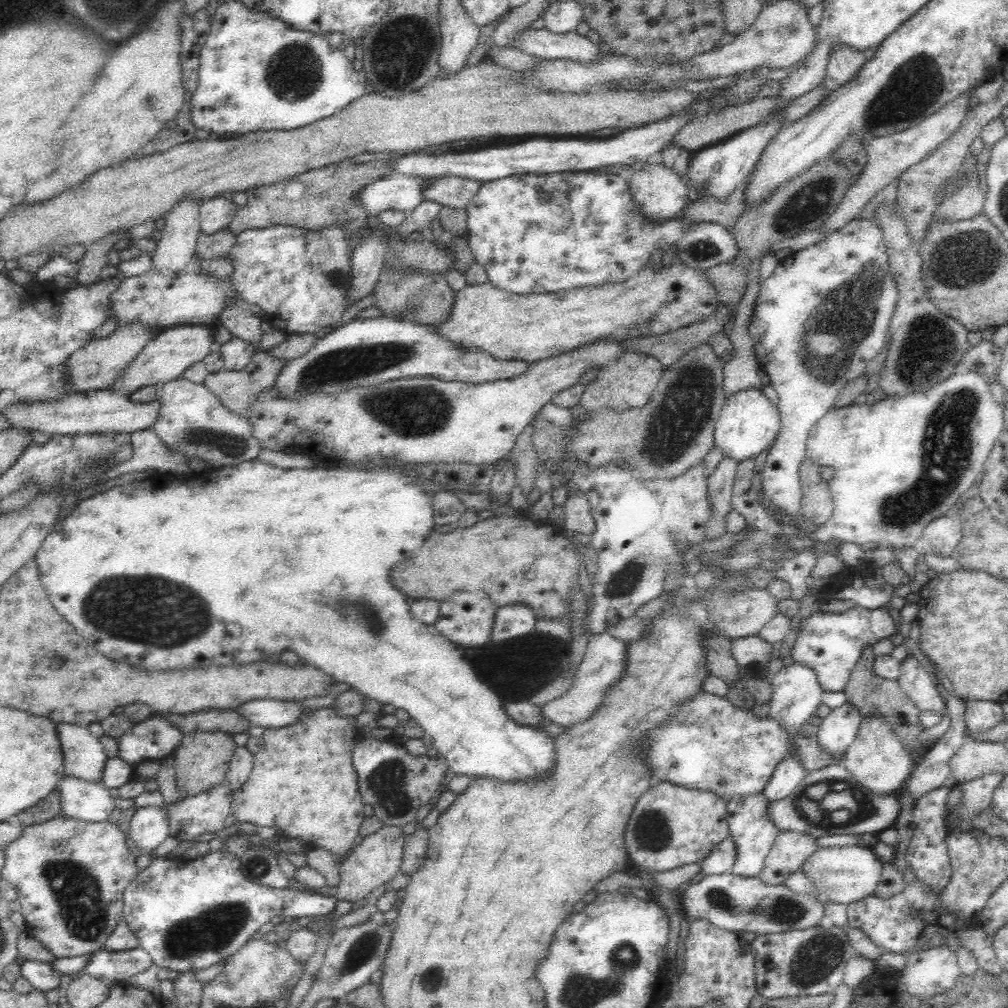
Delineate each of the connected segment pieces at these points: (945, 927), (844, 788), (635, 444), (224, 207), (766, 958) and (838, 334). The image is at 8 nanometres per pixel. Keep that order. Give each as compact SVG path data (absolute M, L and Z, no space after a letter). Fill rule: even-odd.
M917 876L904 886L902 892L890 898L867 896L862 900L847 904L848 927L859 928L870 940L884 952L903 954L922 951L929 947L930 941L939 935L942 940L940 947L948 947L957 956L958 949L964 947L974 955L978 969L990 975L999 976L1003 971L998 964L995 950L993 949L992 935L980 925L979 917L965 918L957 910L950 910L943 905L942 890L933 890L925 886Z
M834 764L812 770L796 787L796 790L782 800L775 800L768 805L768 814L780 831L802 832L820 838L826 834L878 834L885 827L892 827L900 812L898 793L880 794L872 792L858 782L843 764Z
M709 343L690 350L686 356L666 367L657 384L650 404L644 408L618 412L604 409L599 413L584 413L584 422L571 423L572 435L562 430L565 458L587 462L591 468L619 462L629 466L638 478L674 478L690 466L702 462L715 444L716 420L726 404L722 393L722 365Z
M230 195L210 197L200 205L201 232L207 235L226 229L239 208Z
M821 925L810 926L804 930L792 929L786 932L775 932L756 935L749 942L751 954L754 957L754 985L756 993L767 999L798 998L834 993L835 988L843 983L844 968L856 951L848 941L847 928L832 925L825 928Z
M860 218L852 220L844 228L826 236L811 244L802 250L795 251L794 254L783 260L777 261L773 273L763 282L757 296L756 306L753 310L750 322L749 333L753 340L753 350L756 359L760 363L760 370L769 376L770 383L779 396L777 407L781 416L781 425L778 436L775 438L767 459L763 465L763 485L765 496L772 500L774 506L785 516L791 519L790 525L793 525L798 533L808 533L796 526L796 521L802 519L801 514L801 482L799 475L800 465L807 458L805 450L807 447L807 438L810 429L824 416L828 411L834 408L837 394L844 388L844 385L850 380L860 377L864 373L866 364L870 362L881 351L885 344L889 326L895 311L896 301L898 300L898 287L890 272L889 256L882 233L879 232L877 224L872 219Z

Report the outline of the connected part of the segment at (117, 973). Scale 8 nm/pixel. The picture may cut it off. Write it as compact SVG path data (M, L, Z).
M140 945L130 950L108 950L104 947L90 953L81 972L111 985L112 982L125 983L127 978L144 972L152 963L152 957Z

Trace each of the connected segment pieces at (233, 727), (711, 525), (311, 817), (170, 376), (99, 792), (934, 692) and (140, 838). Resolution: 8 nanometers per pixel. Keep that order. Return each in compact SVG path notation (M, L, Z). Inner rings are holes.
M211 709L198 712L150 712L150 717L164 717L172 725L176 725L184 735L193 732L222 731L234 735L235 733L246 733L250 728L250 721L240 717L232 709Z
M722 456L716 468L710 472L708 481L708 496L711 504L711 515L706 525L708 540L718 538L726 532L724 520L727 512L732 510L730 496L732 496L732 483L736 476L736 466L739 461Z
M334 706L318 709L305 708L305 711L302 712L302 716L300 716L300 720L296 720L294 724L288 724L288 726L282 728L265 729L260 737L260 740L263 740L263 745L259 752L254 754L253 769L251 770L250 776L241 786L241 789L233 794L231 813L234 815L234 818L236 818L236 823L252 822L259 827L270 826L270 828L276 829L282 837L302 839L306 845L313 844L316 848L323 848L332 853L332 858L334 858L334 861L336 861L338 866L340 866L348 858L349 854L353 851L353 848L358 846L361 839L358 830L365 817L365 804L364 801L362 801L362 797L358 790L356 771L354 771L354 765L352 764L351 756L353 752L342 752L342 750L350 750L350 744L352 744L354 732L356 732L356 744L358 744L362 738L360 738L360 734L358 734L356 717L338 715Z
M182 324L169 327L158 336L152 337L152 340L136 356L136 360L124 369L123 375L111 386L111 389L128 397L130 392L143 386L156 386L156 384L174 380L182 376L192 364L204 362L204 358L218 350L219 347L210 325Z
M64 775L58 782L57 790L63 814L87 823L107 820L115 809L109 789L92 780Z
M906 654L900 661L900 674L897 681L908 699L912 700L920 711L935 710L943 715L948 712L942 696L938 693L938 688L913 655Z
M150 805L137 808L130 819L126 837L130 838L140 850L149 853L169 836L169 820L166 807Z

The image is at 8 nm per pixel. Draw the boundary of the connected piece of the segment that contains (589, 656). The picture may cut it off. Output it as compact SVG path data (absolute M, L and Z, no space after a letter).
M593 633L589 635L585 655L579 664L578 672L570 690L562 698L548 702L541 709L540 715L544 717L544 720L556 722L556 724L563 727L570 726L570 724L578 724L578 722L586 720L592 712L599 708L610 686L614 686L622 678L624 668L626 668L624 658L626 658L624 641L617 640L611 634L606 633Z

